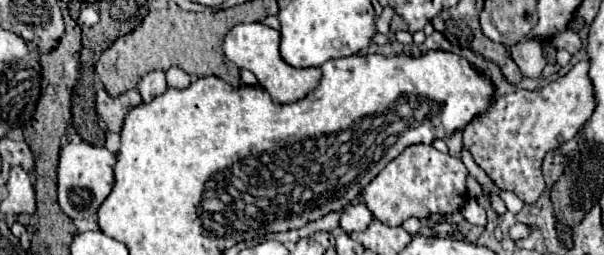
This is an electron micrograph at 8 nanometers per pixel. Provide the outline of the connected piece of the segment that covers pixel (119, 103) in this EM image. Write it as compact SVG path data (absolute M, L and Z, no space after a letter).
M102 88L102 90L98 90L98 96L96 96L96 110L98 110L100 118L106 122L108 130L114 134L120 134L128 110L138 104L142 104L138 90L128 90L116 98L110 98L106 94L106 90Z

